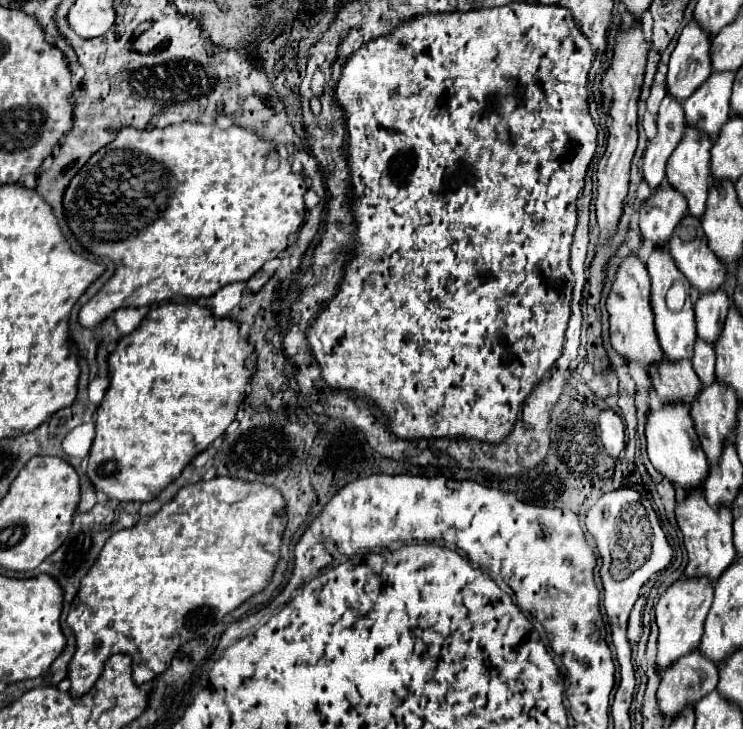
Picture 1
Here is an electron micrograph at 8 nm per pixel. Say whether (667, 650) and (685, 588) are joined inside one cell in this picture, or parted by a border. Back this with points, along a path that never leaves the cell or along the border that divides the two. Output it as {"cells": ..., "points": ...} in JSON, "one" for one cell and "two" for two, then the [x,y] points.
{"cells":"one","points":[[675,609]]}

